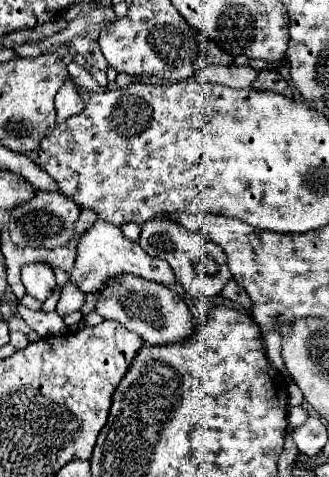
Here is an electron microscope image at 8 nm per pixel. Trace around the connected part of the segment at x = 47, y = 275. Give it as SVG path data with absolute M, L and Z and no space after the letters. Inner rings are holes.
M40 262L26 264L22 268L22 284L24 284L26 292L30 296L34 296L36 300L40 300L40 302L44 302L56 288L56 280L54 280L52 268L44 266Z

